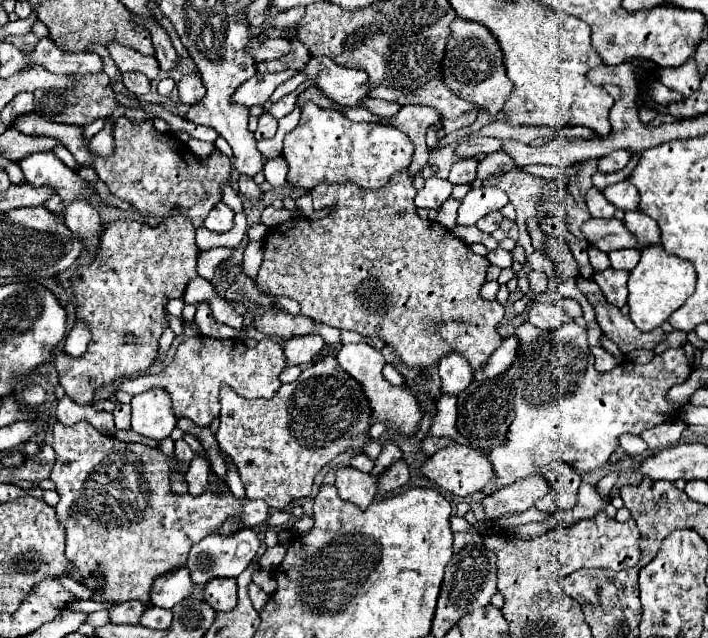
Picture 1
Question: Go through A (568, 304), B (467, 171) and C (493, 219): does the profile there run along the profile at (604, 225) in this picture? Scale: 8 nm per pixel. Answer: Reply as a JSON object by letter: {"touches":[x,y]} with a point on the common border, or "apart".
{"A":"apart","B":"apart","C":"apart"}

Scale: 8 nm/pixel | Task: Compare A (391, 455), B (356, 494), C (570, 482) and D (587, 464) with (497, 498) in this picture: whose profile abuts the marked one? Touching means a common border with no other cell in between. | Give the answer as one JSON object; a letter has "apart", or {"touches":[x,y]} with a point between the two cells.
{"A":"apart","B":"apart","C":{"touches":[546,482]},"D":{"touches":[517,480]}}

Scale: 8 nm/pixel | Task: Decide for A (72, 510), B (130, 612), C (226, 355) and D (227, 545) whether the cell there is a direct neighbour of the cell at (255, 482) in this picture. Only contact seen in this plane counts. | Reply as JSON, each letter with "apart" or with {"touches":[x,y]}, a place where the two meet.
{"A":{"touches":[258,499]},"B":"apart","C":{"touches":[241,396]},"D":"apart"}

